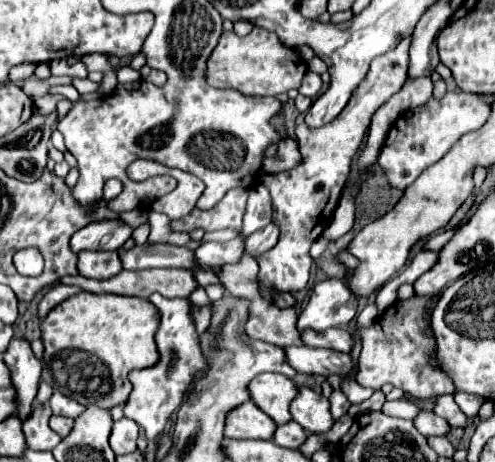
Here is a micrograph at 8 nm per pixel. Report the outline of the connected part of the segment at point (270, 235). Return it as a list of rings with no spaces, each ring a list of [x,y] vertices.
[[[269,224],[263,230],[257,230],[257,234],[245,238],[245,254],[253,254],[253,258],[259,258],[259,254],[271,250],[277,244],[277,238],[279,228],[275,224]]]

